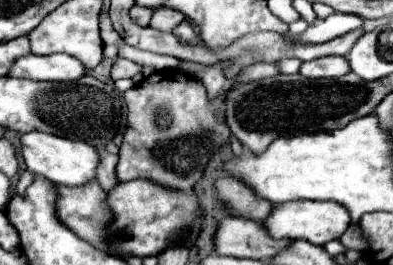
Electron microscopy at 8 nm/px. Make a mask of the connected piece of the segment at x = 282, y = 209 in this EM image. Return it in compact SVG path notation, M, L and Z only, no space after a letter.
M296 200L278 204L272 214L264 220L272 238L292 238L292 240L308 240L316 246L324 246L330 240L340 238L350 226L350 214L338 202L318 202L318 200Z

